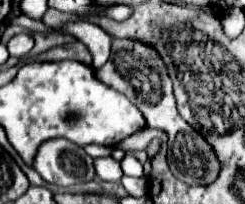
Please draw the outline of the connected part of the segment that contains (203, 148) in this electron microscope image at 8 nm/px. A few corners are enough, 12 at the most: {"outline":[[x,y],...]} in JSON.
{"outline":[[113,40],[97,80],[123,92],[149,128],[169,136],[167,164],[209,184],[219,162],[175,108],[163,60],[143,42]]}

